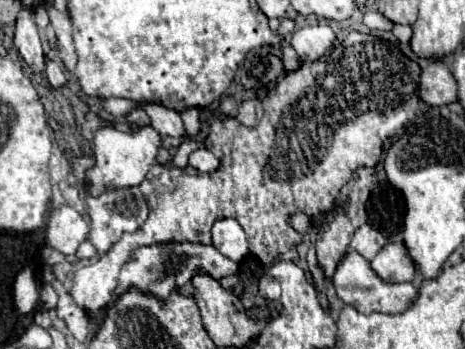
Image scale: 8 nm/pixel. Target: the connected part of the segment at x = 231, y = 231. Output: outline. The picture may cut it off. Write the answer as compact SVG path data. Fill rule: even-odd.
M218 219L212 225L212 245L236 263L248 255L248 241L236 219Z

